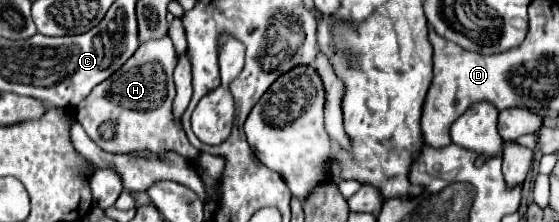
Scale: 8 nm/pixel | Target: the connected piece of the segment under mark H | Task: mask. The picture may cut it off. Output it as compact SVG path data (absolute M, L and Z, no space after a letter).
M170 37L142 43L112 77L96 85L92 93L80 103L80 113L76 111L76 119L84 127L86 135L104 151L132 153L138 149L174 149L180 151L184 159L194 163L198 151L188 143L184 129L172 117L172 99L176 95L172 81L174 67L176 55Z

